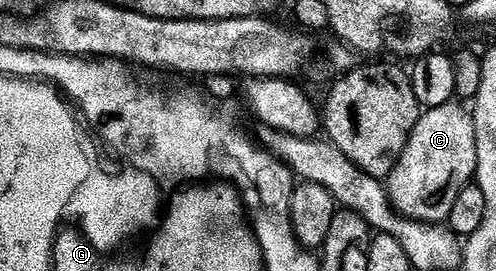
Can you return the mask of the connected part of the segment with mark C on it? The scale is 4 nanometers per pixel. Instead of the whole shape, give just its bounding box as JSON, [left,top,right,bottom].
[386,100,477,223]

